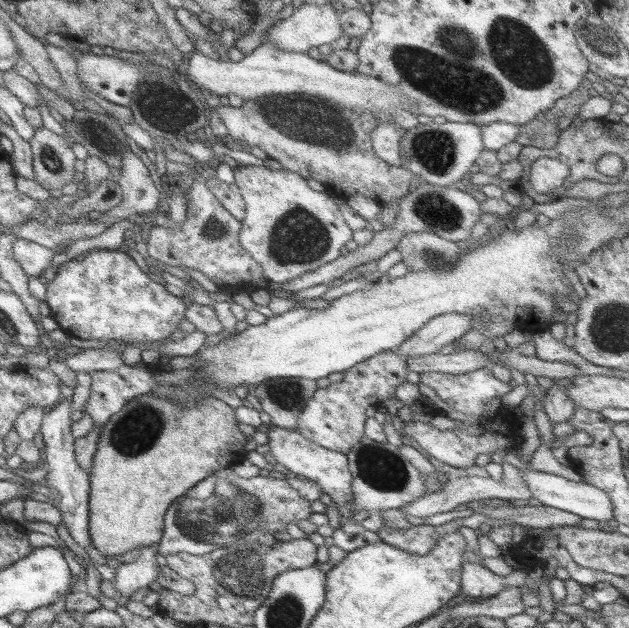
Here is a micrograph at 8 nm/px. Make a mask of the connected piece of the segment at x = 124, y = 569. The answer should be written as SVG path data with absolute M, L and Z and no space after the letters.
M157 546L142 548L140 555L130 563L122 563L116 568L114 589L122 596L131 596L139 589L150 589L158 576Z

